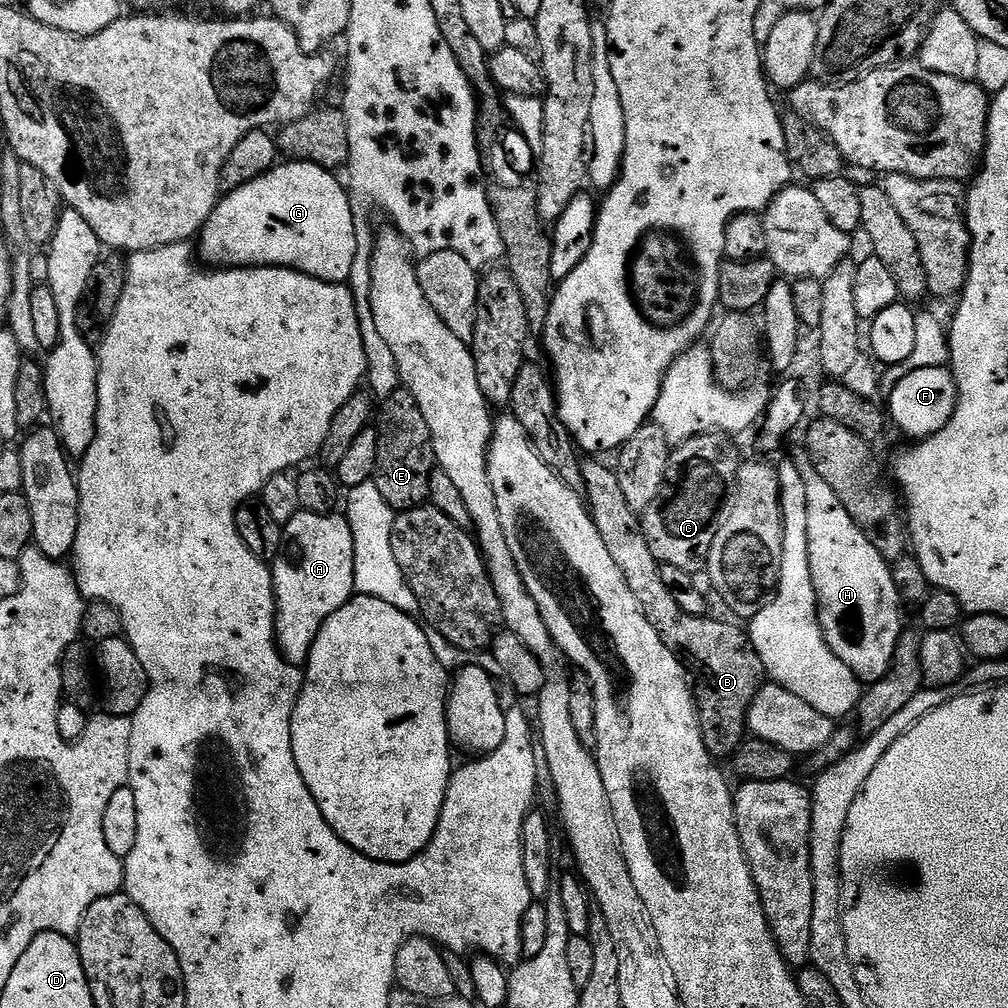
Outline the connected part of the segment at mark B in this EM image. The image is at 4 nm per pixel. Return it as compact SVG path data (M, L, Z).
M590 458L583 461L582 466L586 506L592 516L592 521L595 522L595 528L602 535L602 542L605 543L610 558L618 566L618 570L622 571L622 576L626 579L630 592L634 594L639 608L646 614L646 618L652 623L654 630L658 630L658 634L664 639L665 644L679 656L680 662L684 666L686 679L692 689L692 702L696 705L696 720L700 724L700 733L704 736L704 744L708 748L708 753L713 758L731 757L741 740L745 739L748 707L752 704L752 700L756 697L762 684L762 679L760 680L762 665L756 647L752 645L751 639L743 627L735 628L734 625L727 624L724 620L711 620L711 615L708 614L702 616L686 614L686 610L682 610L682 606L678 606L662 583L661 564L659 560L654 558L653 551L650 550L649 543L646 542L643 523L639 515L623 496L622 486L619 485L615 469L594 460L597 459Z

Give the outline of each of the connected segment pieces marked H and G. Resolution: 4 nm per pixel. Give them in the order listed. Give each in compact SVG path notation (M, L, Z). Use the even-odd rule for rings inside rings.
M800 450L800 453L794 456L796 465L800 467L802 474L802 482L806 485L806 538L810 542L810 574L812 575L812 585L816 591L816 615L820 618L820 629L824 632L824 641L832 647L832 653L841 660L842 663L852 671L852 675L860 682L871 682L879 680L881 676L886 675L888 669L892 667L892 657L896 654L896 647L902 635L900 629L900 608L902 609L902 601L898 590L894 586L894 578L892 577L892 569L889 561L884 560L882 554L878 552L866 538L866 534L859 529L854 522L854 519L846 512L846 508L842 506L842 502L838 500L833 490L830 490L830 485L818 474L818 470L812 465L812 460L807 452Z
M280 162L266 174L254 178L254 182L246 182L246 186L221 195L200 231L199 259L216 268L292 268L328 284L347 282L358 250L357 213L345 185L332 176L335 175L329 169L310 162Z

